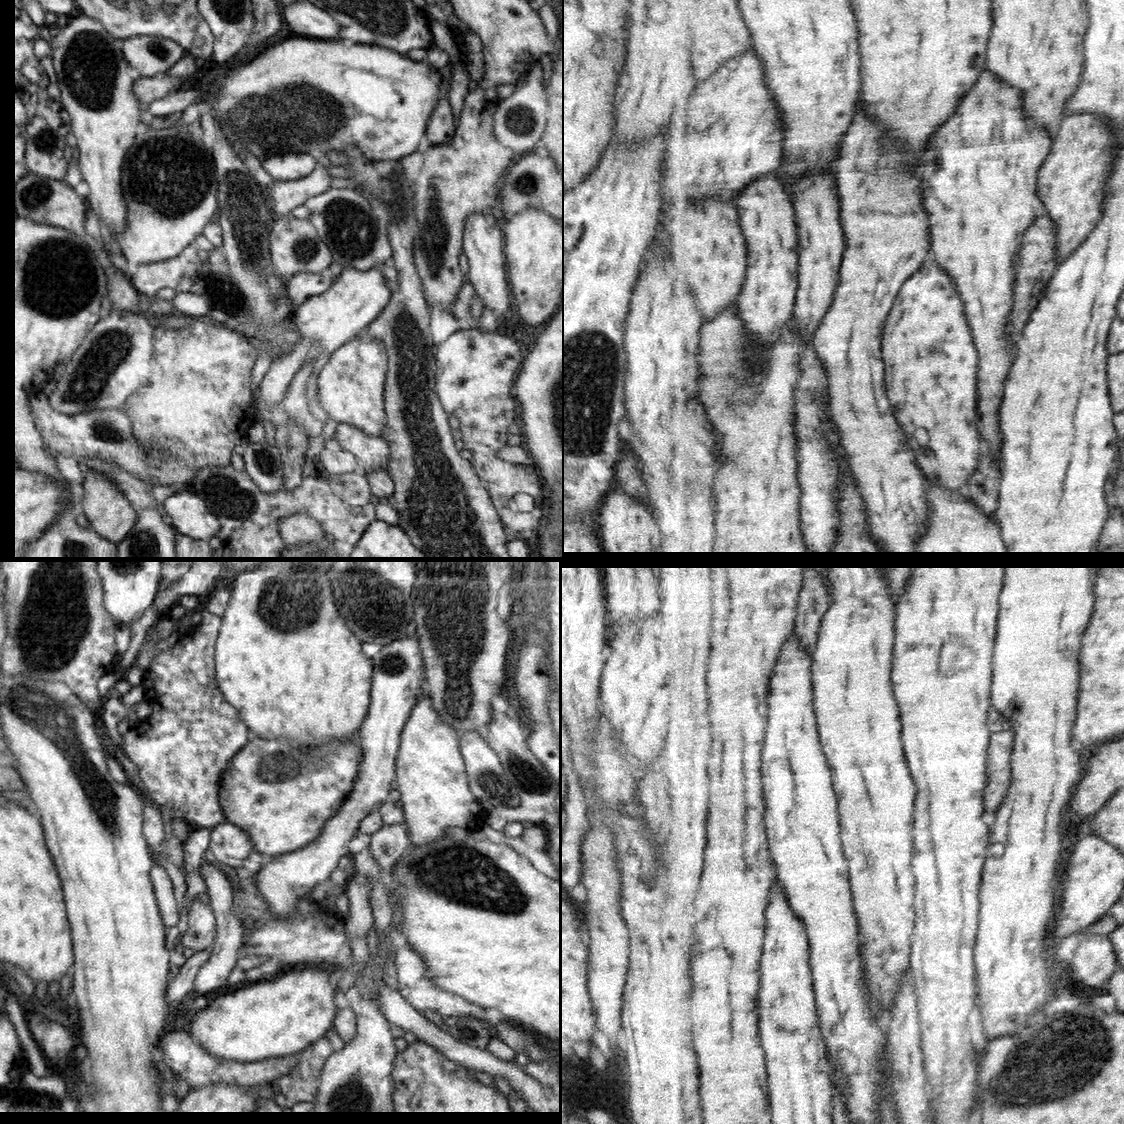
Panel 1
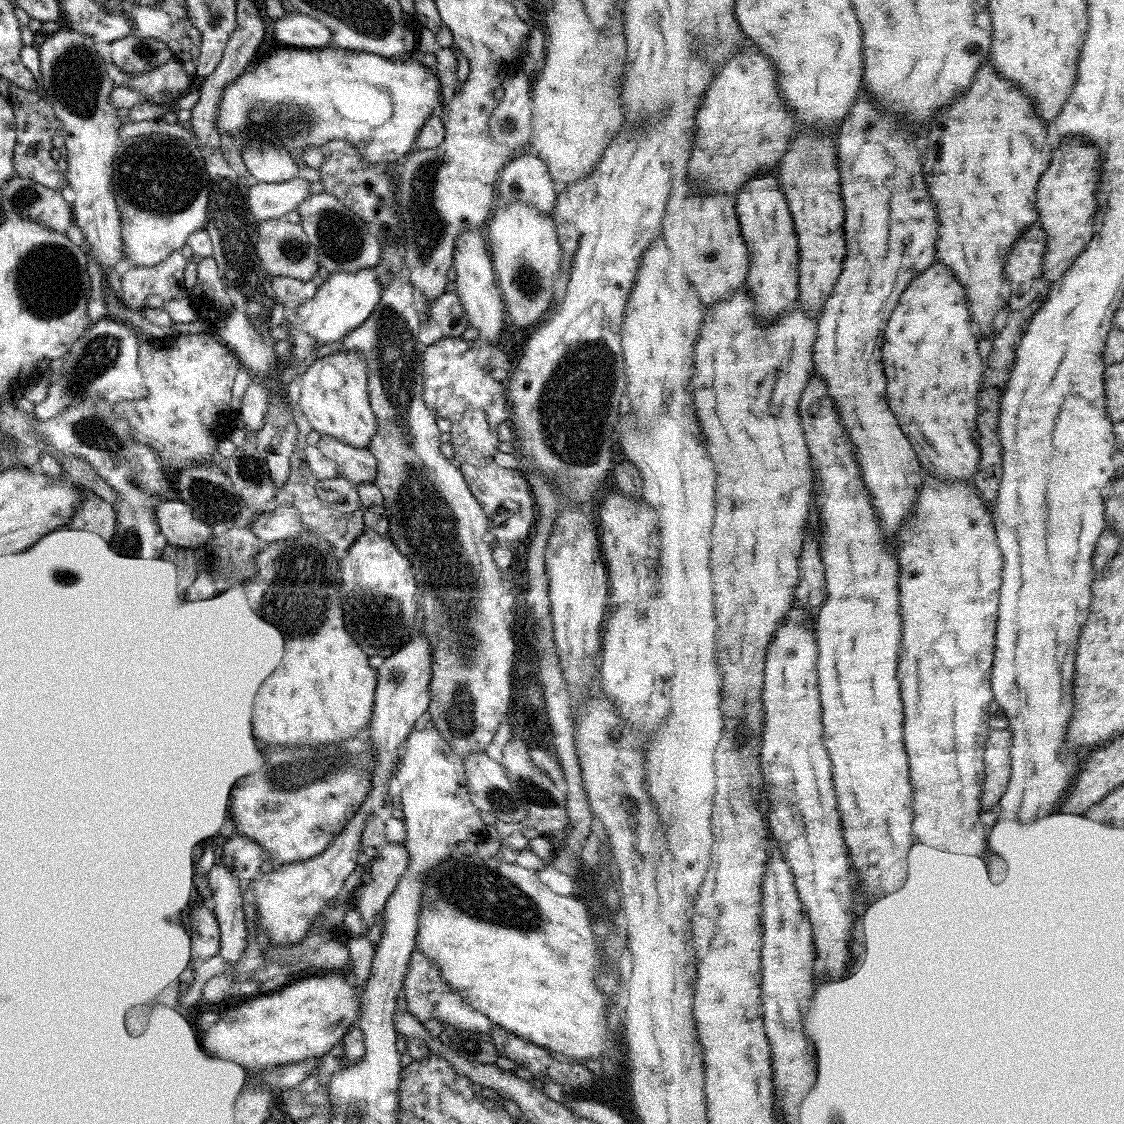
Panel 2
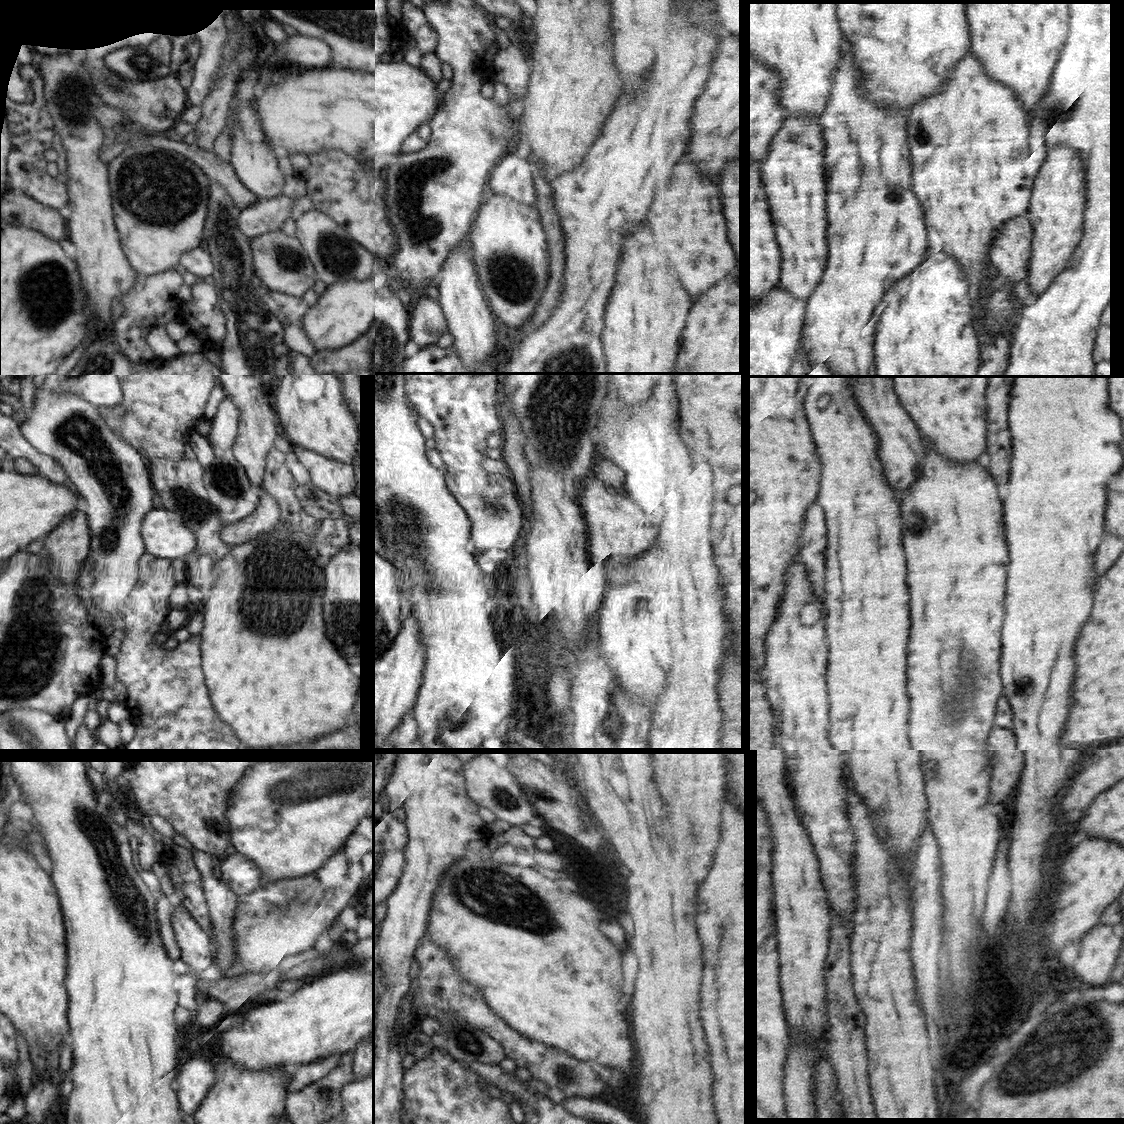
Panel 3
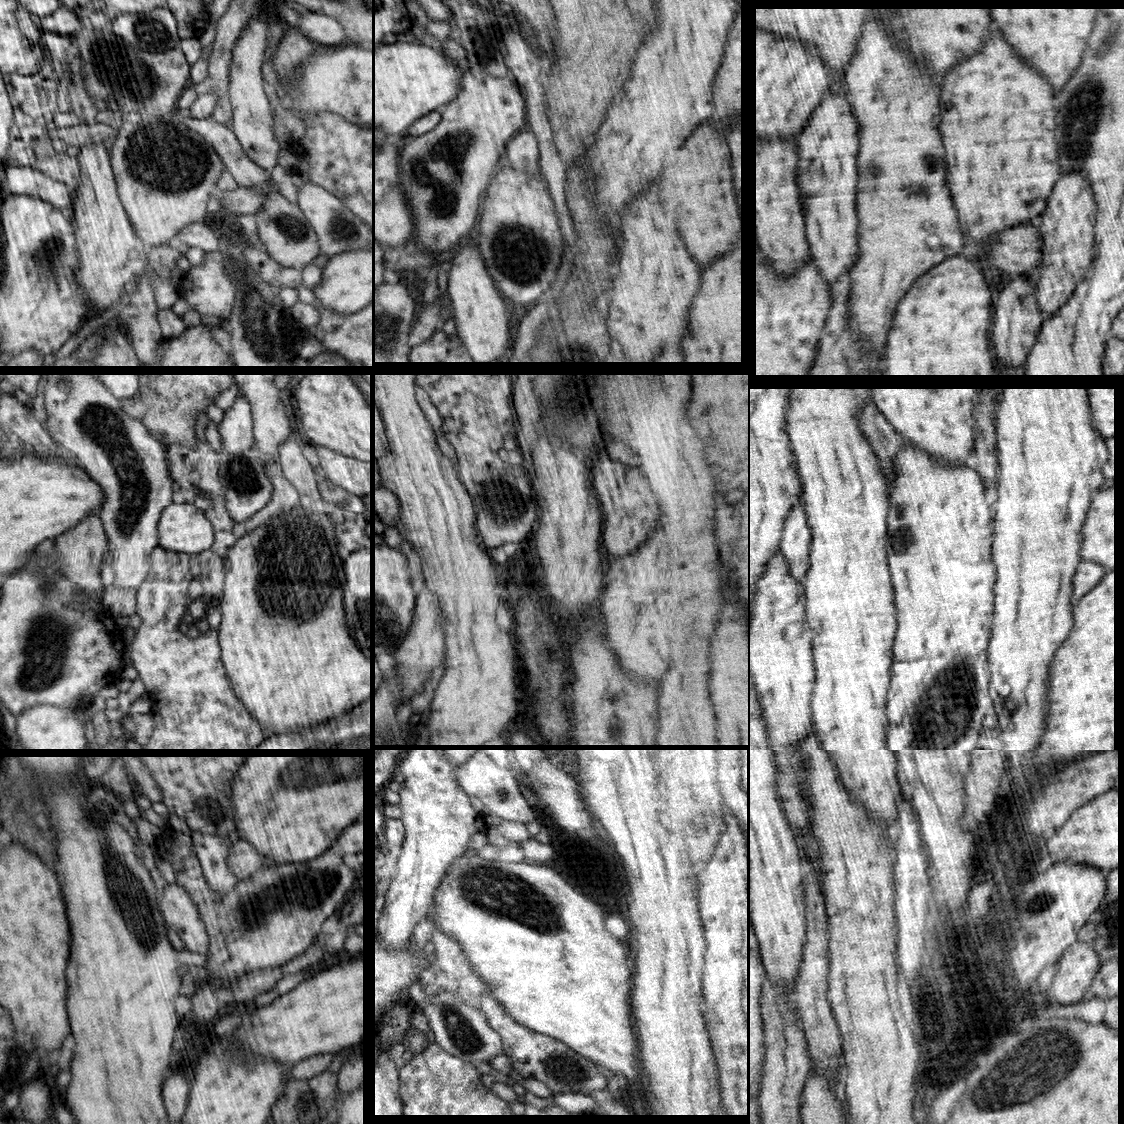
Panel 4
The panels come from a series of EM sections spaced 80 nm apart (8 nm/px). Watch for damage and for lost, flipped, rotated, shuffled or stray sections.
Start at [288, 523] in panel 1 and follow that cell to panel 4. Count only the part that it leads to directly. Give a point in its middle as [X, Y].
[284, 497]

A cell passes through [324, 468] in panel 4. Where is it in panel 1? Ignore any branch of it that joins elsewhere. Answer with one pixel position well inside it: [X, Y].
[372, 451]

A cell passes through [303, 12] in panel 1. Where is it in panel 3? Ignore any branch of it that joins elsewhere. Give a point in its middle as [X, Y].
[309, 53]

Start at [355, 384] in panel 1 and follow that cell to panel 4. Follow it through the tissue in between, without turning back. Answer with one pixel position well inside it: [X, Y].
[333, 413]

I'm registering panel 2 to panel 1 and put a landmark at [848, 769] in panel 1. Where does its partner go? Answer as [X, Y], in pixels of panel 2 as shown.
[849, 764]

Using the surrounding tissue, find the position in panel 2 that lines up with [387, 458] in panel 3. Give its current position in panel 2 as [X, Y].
[402, 453]

